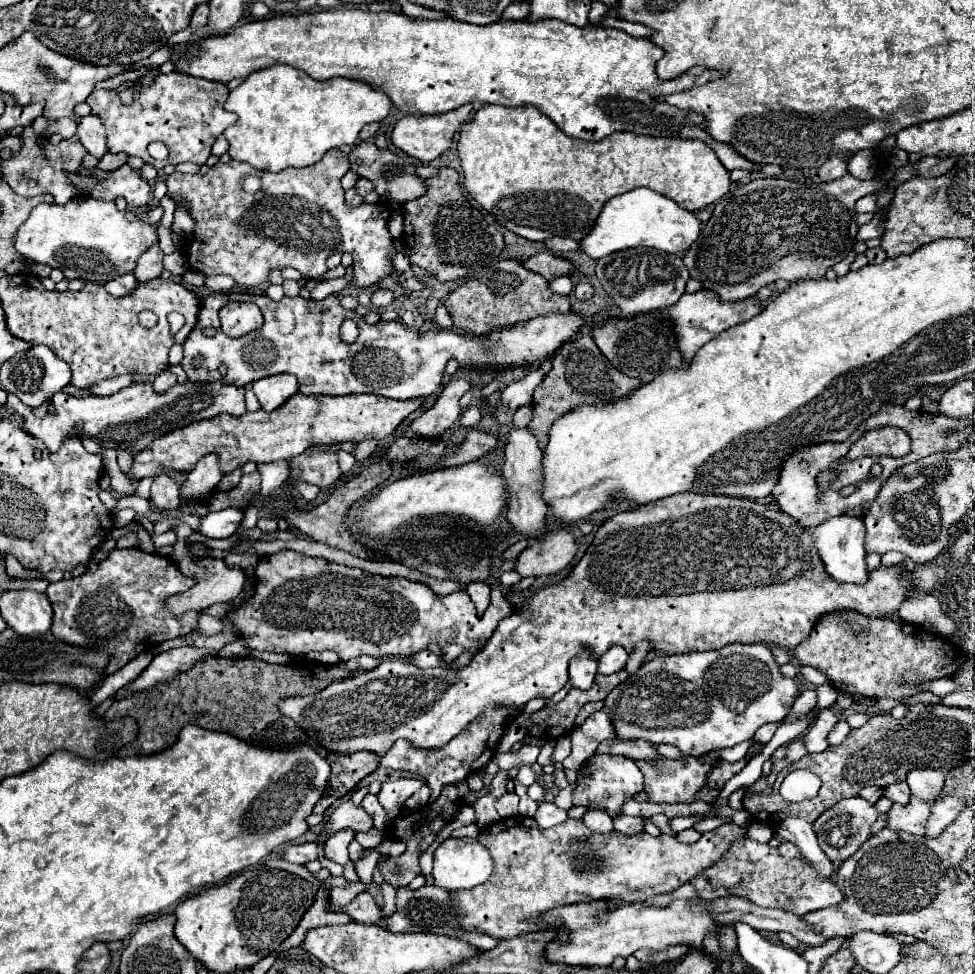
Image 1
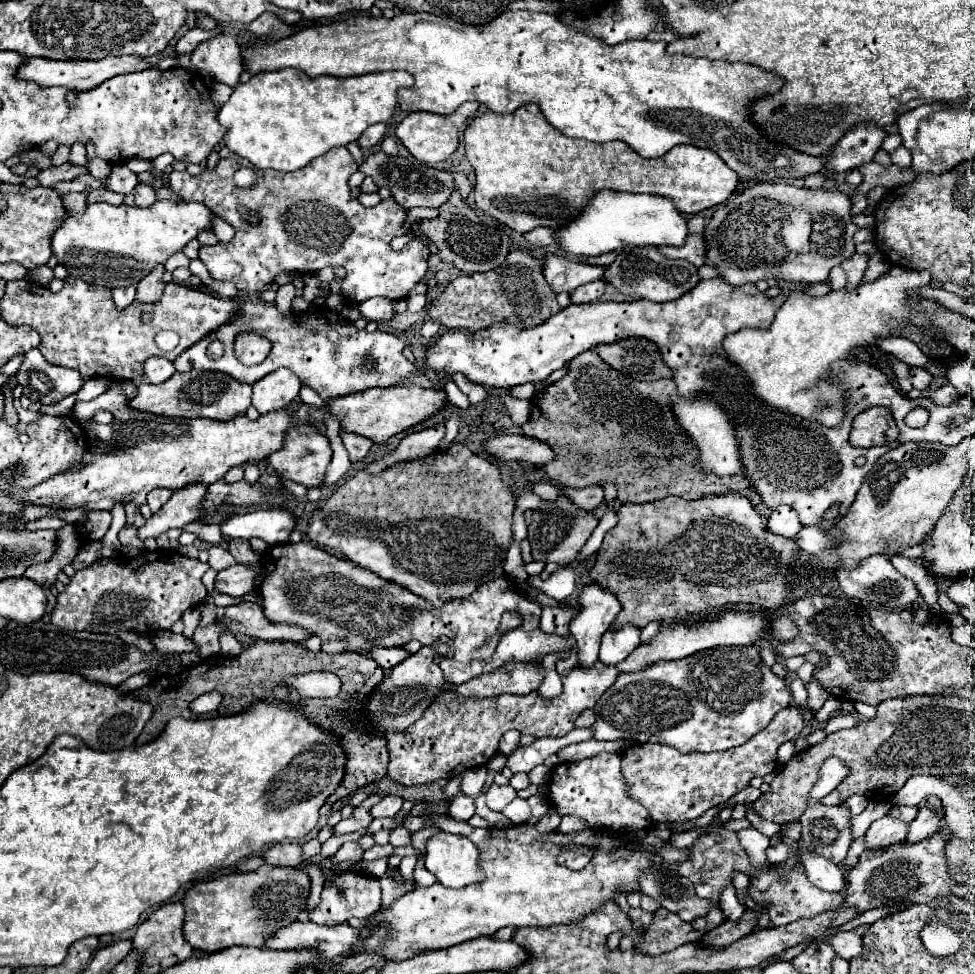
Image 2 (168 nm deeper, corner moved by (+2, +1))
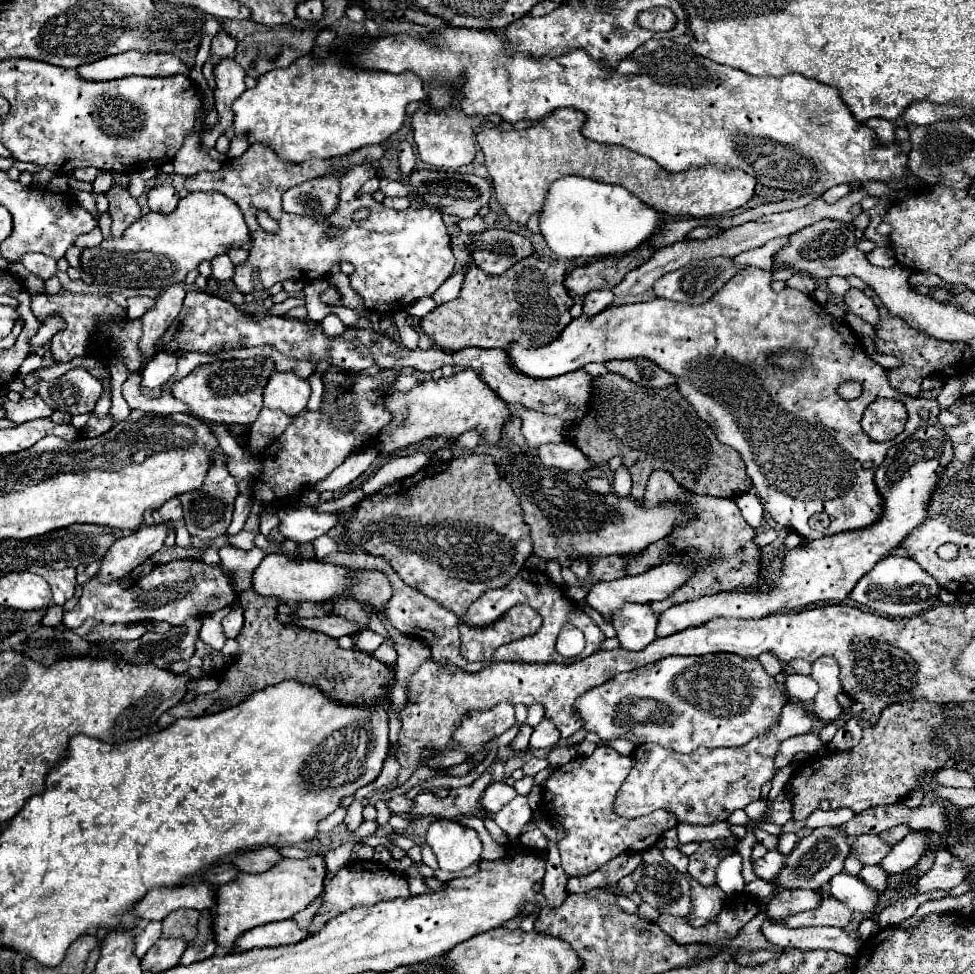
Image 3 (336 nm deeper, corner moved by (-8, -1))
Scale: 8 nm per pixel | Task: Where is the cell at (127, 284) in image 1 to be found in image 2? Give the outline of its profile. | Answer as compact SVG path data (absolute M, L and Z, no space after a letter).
M135 286L113 290L113 302L117 308L127 308L133 300L135 300Z

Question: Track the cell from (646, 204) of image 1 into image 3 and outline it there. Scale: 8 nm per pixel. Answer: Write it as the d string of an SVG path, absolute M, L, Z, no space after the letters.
M563 176L555 180L545 196L545 206L539 214L539 230L547 242L547 246L561 258L561 260L573 260L573 258L595 258L605 254L621 254L637 248L641 242L649 240L659 226L659 212L649 208L647 204L639 202L631 192L627 192L621 186L611 186L605 182L589 180L583 176Z

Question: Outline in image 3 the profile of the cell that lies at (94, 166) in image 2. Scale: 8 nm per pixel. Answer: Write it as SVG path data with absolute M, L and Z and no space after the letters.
M111 186L111 190L107 192L109 198L109 212L113 218L113 226L111 226L111 234L121 238L123 232L141 218L141 206L137 204L135 198L131 198L131 194L127 190L121 190L119 186Z

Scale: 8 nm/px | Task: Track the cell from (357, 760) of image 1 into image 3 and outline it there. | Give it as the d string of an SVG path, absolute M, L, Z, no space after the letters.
M245 590L239 594L239 602L245 610L245 624L243 630L237 634L239 654L237 658L233 658L235 662L229 664L229 668L225 670L225 678L219 682L219 688L211 694L199 694L189 704L173 706L159 718L157 722L159 728L165 728L179 718L193 718L193 716L205 716L209 712L217 712L223 708L219 706L219 700L229 700L229 706L235 706L257 690L293 678L305 684L329 686L329 696L341 702L375 704L387 700L385 686L391 682L393 676L389 666L385 666L383 662L371 658L367 652L361 650L339 648L337 640L323 632L313 632L307 628L299 628L295 624L279 622L277 598L265 598L255 590Z

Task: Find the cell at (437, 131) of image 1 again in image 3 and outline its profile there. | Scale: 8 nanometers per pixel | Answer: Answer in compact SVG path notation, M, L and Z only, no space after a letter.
M447 108L443 112L419 112L417 110L411 118L411 124L415 130L415 144L419 148L421 160L431 166L437 166L437 168L461 168L461 166L473 162L475 152L477 152L473 134L477 132L479 126L483 126L483 122L497 126L501 122L501 118L499 116L469 117L467 114L463 114L459 108Z

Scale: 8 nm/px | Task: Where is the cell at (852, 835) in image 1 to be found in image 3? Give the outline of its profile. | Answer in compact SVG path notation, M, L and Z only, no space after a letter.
M817 828L811 836L803 838L797 848L787 856L783 870L775 878L775 886L779 892L791 888L811 888L819 890L825 886L835 874L843 870L843 862L849 856L849 840L837 828Z

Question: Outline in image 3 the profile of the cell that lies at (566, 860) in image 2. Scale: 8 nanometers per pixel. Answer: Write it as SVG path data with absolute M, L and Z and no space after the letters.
M601 746L591 756L577 756L569 764L555 768L543 784L541 810L549 816L549 822L559 824L565 830L565 838L559 840L557 846L567 876L581 876L599 870L623 852L643 852L657 844L667 830L677 826L677 818L667 810L657 810L633 820L613 814L613 798L629 770L631 756L623 756L609 746Z

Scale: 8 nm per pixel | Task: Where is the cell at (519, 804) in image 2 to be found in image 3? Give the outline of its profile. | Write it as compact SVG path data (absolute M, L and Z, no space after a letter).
M515 796L495 814L495 822L507 832L509 840L517 840L517 836L521 836L521 828L531 820L531 814L527 798Z

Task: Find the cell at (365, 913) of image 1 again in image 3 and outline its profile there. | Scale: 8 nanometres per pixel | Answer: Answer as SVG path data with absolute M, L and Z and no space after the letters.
M373 860L347 864L347 866L339 868L337 874L325 886L321 908L313 916L309 932L315 934L321 926L325 926L325 922L329 922L331 918L335 918L337 914L349 910L351 906L369 906L369 904L377 904L377 902L383 902L383 900L409 898L409 896L411 894L409 894L409 888L407 888L407 878L403 874L397 874L397 872L389 870L385 864L377 864Z

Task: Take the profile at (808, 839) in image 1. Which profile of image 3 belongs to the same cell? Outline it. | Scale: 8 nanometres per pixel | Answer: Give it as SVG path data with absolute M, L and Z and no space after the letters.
M847 872L833 876L833 880L829 882L829 890L833 898L841 900L853 912L861 912L873 918L879 912L879 900L881 900L879 892L861 882L861 878L857 876L851 876Z

